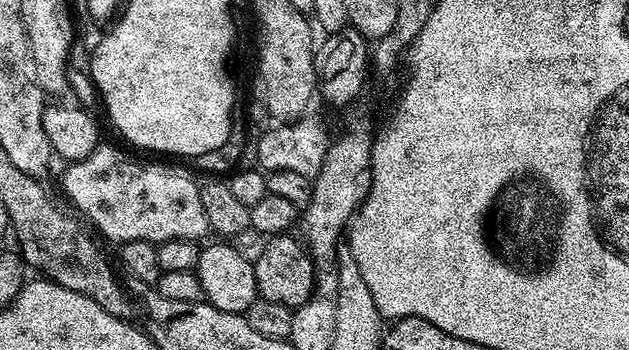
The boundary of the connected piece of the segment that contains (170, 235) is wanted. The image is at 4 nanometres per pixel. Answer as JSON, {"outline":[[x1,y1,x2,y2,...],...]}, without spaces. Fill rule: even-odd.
{"outline":[[104,143,85,161,71,162,67,169,65,193,115,243,134,239,199,242,210,233,199,184,172,165,151,165]]}

